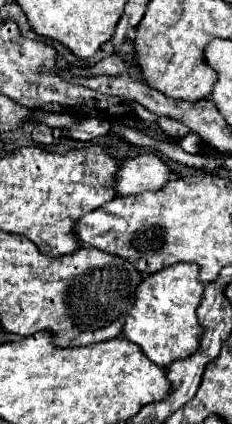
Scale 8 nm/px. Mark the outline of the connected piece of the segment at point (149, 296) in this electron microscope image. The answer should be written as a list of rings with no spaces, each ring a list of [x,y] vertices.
[[[173,264],[147,278],[135,290],[135,304],[125,318],[121,336],[137,344],[143,354],[157,366],[169,366],[173,360],[191,356],[199,348],[199,334],[203,328],[197,322],[197,306],[205,284],[199,282],[199,266]]]

